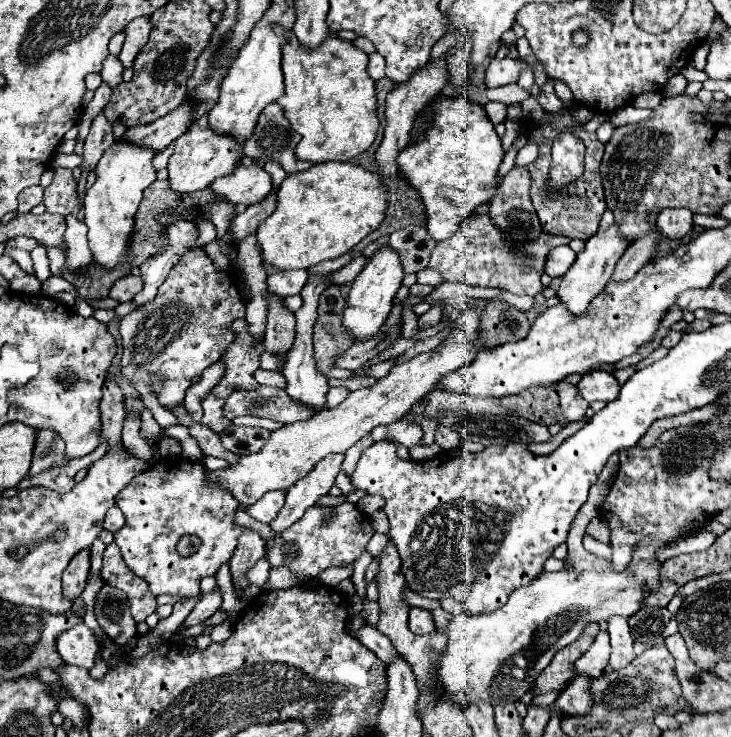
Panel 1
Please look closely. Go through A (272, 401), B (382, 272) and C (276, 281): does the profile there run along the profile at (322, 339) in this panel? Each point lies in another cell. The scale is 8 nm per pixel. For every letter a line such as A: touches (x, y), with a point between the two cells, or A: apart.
A: apart
B: touches (343, 325)
C: apart

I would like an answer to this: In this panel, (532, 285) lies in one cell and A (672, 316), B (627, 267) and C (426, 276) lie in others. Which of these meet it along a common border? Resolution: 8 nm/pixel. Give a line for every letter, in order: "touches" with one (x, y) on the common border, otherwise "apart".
A: apart
B: apart
C: touches (437, 271)

